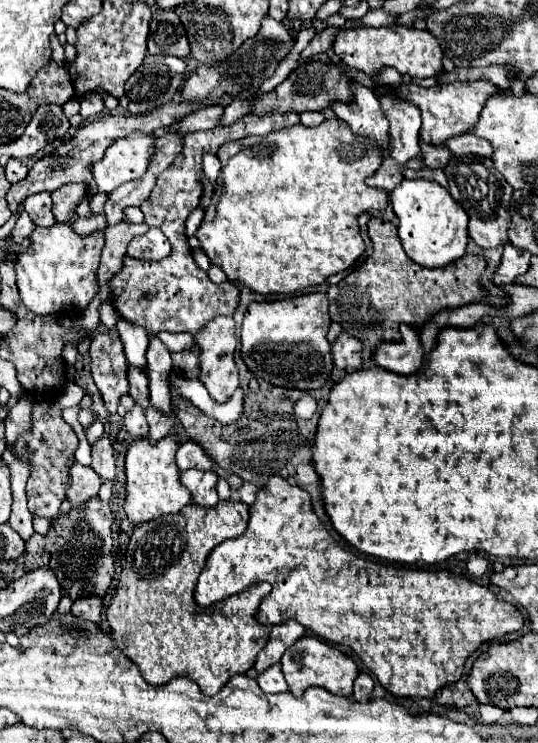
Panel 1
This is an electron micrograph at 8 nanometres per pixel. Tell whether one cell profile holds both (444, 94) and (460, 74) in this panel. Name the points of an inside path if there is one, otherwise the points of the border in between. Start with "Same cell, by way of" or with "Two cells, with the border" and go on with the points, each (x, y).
Two cells, with the border (439, 82), (448, 84), (455, 83), (456, 81), (468, 83), (489, 81), (491, 86), (498, 89), (500, 93)

